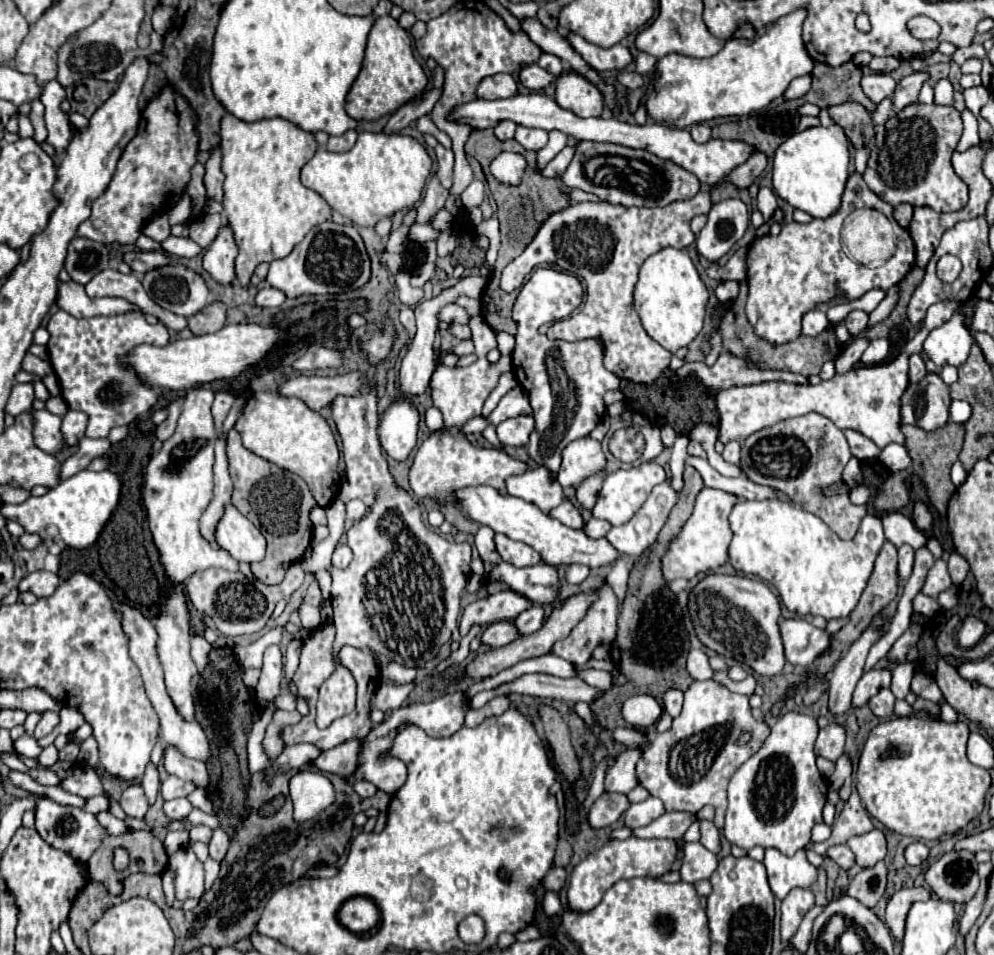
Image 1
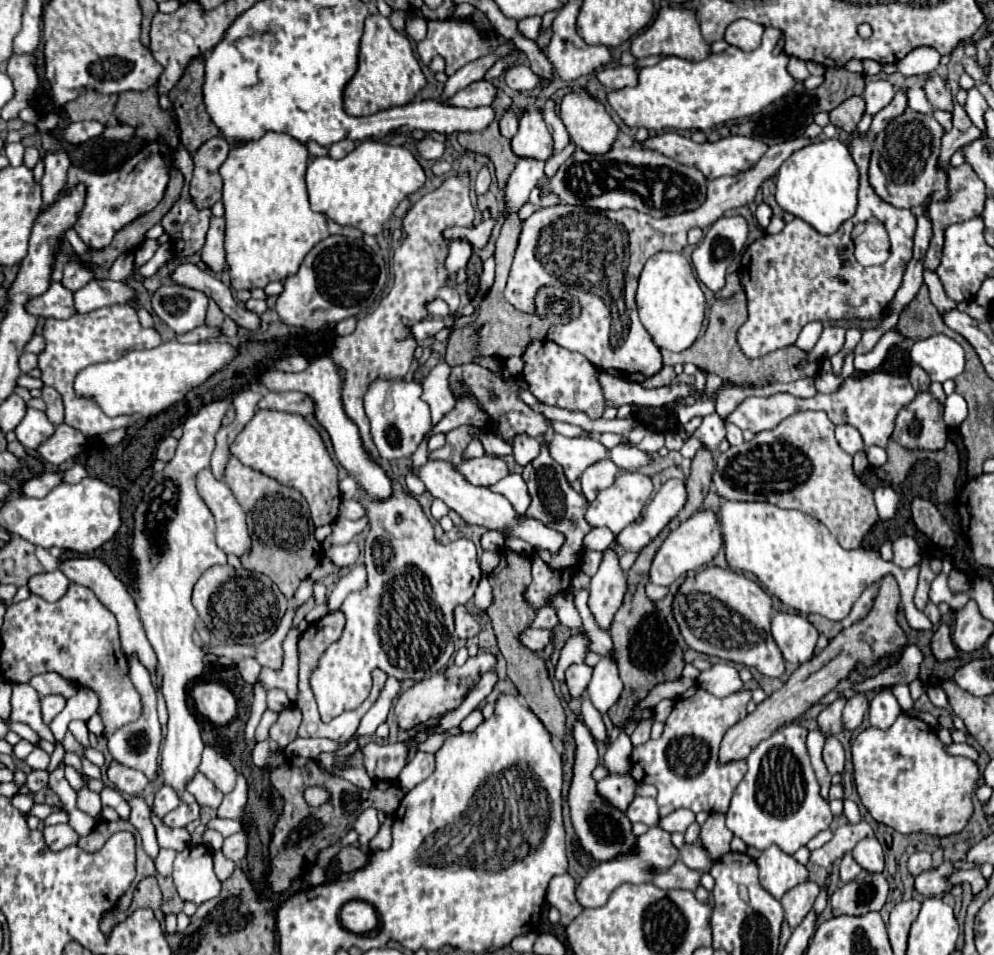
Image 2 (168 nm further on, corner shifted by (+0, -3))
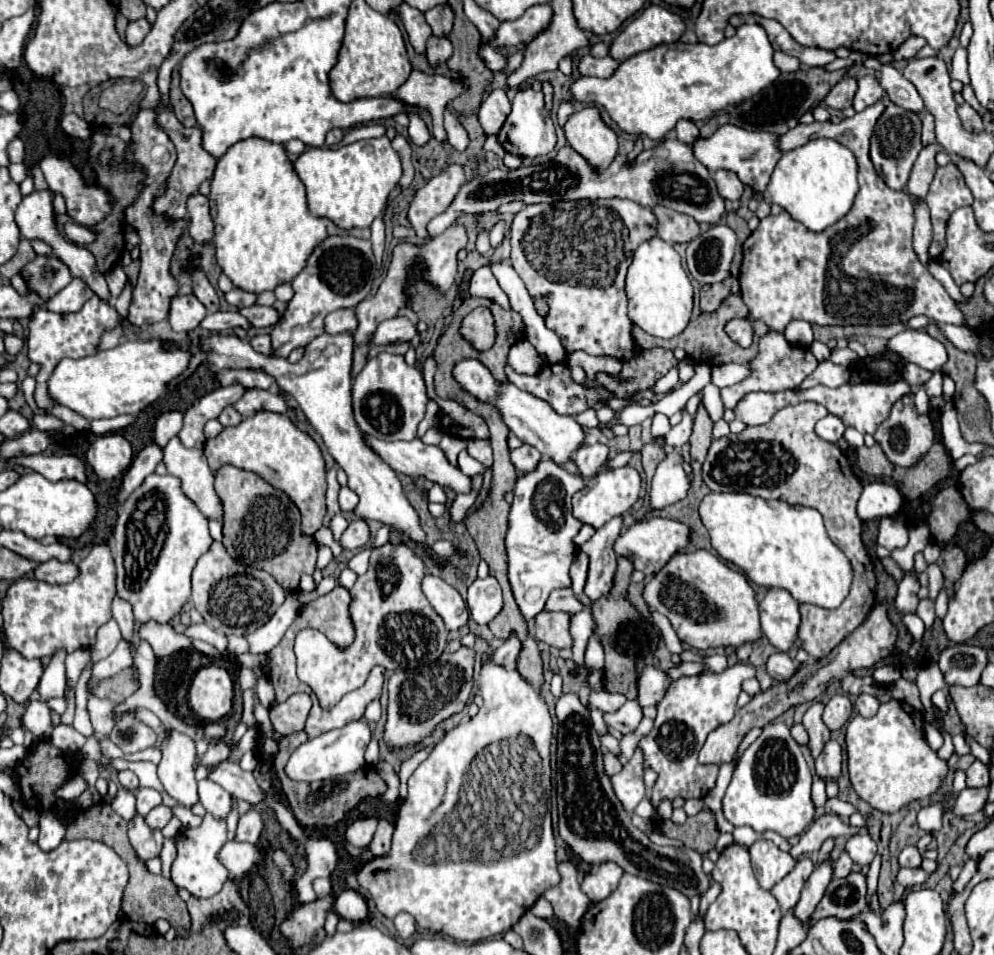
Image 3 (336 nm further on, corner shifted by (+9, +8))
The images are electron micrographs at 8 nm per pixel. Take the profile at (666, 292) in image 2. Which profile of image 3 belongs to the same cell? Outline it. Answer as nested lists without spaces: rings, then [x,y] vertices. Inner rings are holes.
[[[659,236],[645,240],[635,250],[633,262],[627,270],[625,292],[631,322],[643,328],[647,334],[657,338],[673,338],[685,330],[693,310],[693,286],[681,266],[681,256]]]

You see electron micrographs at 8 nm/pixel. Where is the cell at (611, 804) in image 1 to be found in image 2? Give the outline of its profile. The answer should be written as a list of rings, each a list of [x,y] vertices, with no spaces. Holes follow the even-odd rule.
[[[608,775],[596,783],[596,789],[604,801],[610,801],[610,805],[624,813],[634,799],[636,781],[630,775]]]

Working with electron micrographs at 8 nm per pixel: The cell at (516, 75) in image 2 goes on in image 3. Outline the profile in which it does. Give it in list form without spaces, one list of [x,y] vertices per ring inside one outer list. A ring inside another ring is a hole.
[[[481,44],[481,46],[479,46],[479,56],[483,58],[485,66],[489,66],[489,70],[493,70],[493,72],[503,70],[505,64],[507,64],[507,58],[505,58],[499,50],[491,48],[489,44]]]

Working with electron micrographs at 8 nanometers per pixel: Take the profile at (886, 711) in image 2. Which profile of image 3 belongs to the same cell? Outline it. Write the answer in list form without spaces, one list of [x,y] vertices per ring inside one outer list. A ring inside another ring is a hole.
[[[859,694],[857,700],[855,700],[855,708],[857,712],[863,716],[863,718],[871,718],[877,714],[877,708],[879,708],[879,700],[869,696],[869,694]]]

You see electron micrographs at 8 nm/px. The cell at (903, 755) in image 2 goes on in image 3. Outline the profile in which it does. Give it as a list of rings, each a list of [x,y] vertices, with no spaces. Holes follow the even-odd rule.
[[[889,700],[879,706],[873,718],[855,716],[847,726],[847,763],[855,792],[873,808],[893,814],[913,800],[929,798],[941,786],[947,774],[947,762],[941,760],[925,742],[923,714],[909,704]]]

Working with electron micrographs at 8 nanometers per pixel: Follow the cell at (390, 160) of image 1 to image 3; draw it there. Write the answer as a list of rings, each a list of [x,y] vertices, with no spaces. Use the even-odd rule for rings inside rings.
[[[387,136],[359,140],[339,150],[309,148],[293,166],[307,188],[311,214],[329,218],[343,230],[371,226],[373,218],[383,212],[389,192],[401,178],[401,160]]]

